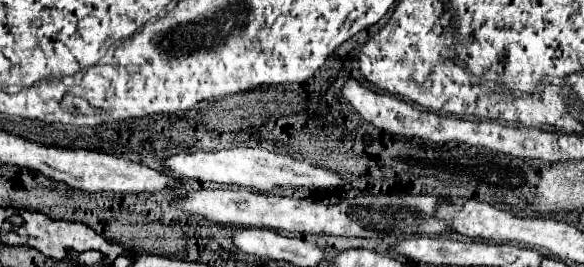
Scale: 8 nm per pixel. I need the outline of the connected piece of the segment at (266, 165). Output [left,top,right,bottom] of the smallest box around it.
[163,149,343,191]

